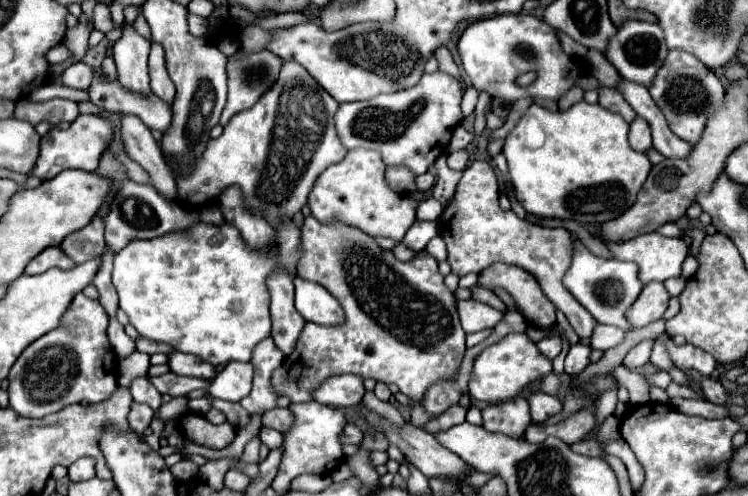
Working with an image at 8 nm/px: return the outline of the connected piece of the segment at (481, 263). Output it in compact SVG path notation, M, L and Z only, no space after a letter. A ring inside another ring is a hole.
M473 162L469 168L465 168L451 204L437 218L437 228L443 240L447 242L447 262L451 264L451 272L455 272L457 276L465 276L469 272L479 274L497 262L521 266L537 278L545 296L567 316L577 336L581 340L591 338L597 320L563 288L561 282L563 274L571 264L571 234L565 228L535 226L527 220L521 220L515 212L501 210L499 182L493 168L487 162Z

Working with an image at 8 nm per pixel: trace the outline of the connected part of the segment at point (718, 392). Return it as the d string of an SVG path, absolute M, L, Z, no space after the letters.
M703 378L701 380L701 390L703 390L705 400L709 400L713 404L725 404L727 398L729 398L725 388L715 378Z

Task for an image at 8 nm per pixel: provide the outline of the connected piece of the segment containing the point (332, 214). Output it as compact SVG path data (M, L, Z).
M349 150L347 156L339 164L333 164L331 168L327 168L315 180L315 186L313 186L311 194L309 194L311 214L319 222L323 222L323 224L335 224L335 222L349 224L349 226L359 228L361 232L365 232L365 234L369 234L373 238L375 236L385 236L385 238L391 238L395 242L401 242L405 232L417 220L417 216L415 216L417 206L419 206L419 200L411 198L409 194L399 194L399 192L389 188L389 184L385 180L385 162L383 162L381 154L375 152L375 150Z

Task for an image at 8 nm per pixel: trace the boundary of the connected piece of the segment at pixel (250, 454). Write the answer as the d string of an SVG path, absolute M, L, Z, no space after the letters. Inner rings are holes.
M259 436L251 438L251 440L247 442L247 446L245 446L245 456L243 456L243 460L241 460L241 462L251 462L251 464L257 464L257 460L259 460L259 446L261 446Z

